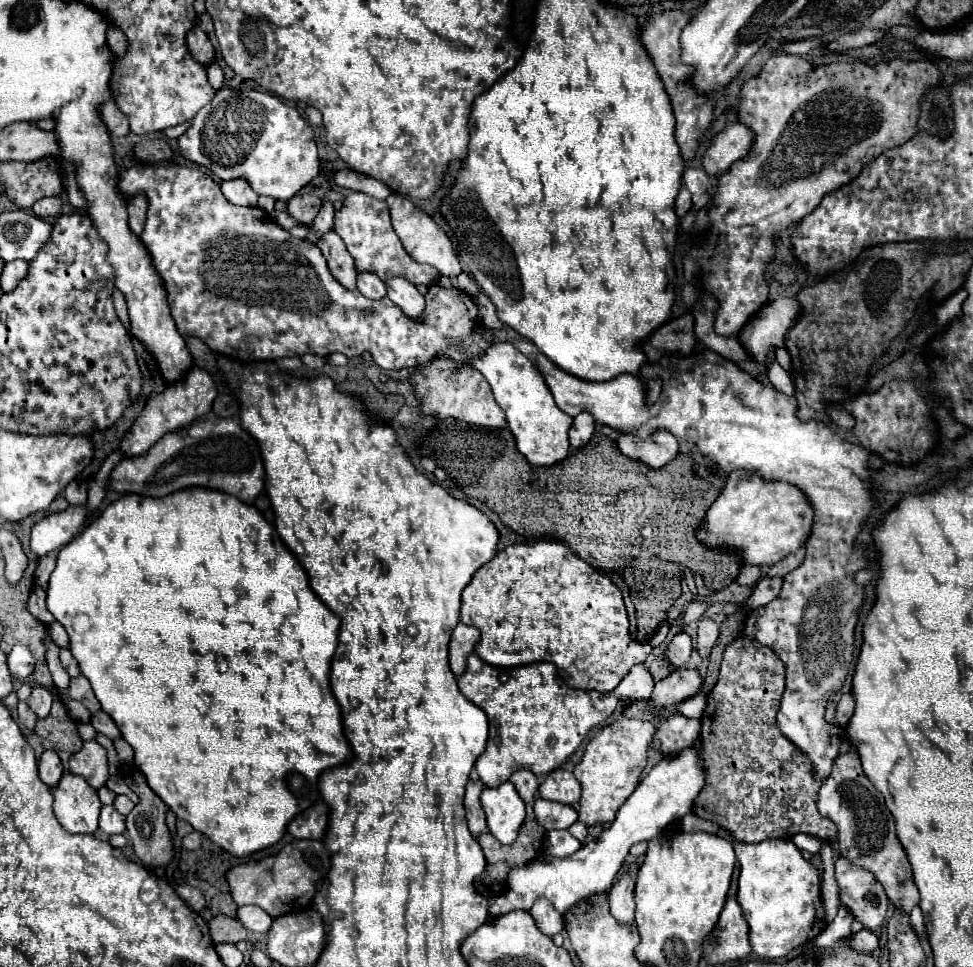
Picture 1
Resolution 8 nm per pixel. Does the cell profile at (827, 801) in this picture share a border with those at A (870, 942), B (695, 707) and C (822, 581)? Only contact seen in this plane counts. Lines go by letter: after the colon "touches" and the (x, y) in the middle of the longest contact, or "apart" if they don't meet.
A: apart
B: apart
C: touches (831, 767)

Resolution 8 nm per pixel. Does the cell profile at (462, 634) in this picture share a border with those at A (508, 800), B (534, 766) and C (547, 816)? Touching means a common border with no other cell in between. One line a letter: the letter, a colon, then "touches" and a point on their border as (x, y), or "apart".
A: apart
B: touches (465, 663)
C: apart

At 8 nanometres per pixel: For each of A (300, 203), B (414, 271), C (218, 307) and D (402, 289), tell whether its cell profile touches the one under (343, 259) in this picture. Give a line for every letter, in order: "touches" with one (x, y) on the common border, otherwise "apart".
A: apart
B: touches (346, 249)
C: touches (330, 271)
D: apart

